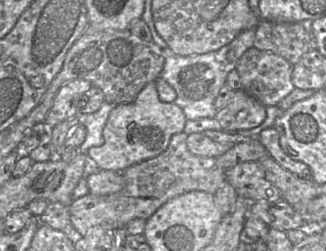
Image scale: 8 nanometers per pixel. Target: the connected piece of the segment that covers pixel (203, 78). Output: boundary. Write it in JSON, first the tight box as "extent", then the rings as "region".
{"extent":[160,28,255,120],"region":[[[255,28],[244,30],[229,44],[204,54],[180,56],[169,47],[162,49],[165,63],[160,77],[166,80],[176,91],[174,103],[182,108],[187,120],[215,117],[217,112],[214,104],[215,98],[222,86],[226,84],[228,73],[236,69],[237,66],[237,62],[228,60],[227,53],[230,50],[235,50],[236,59],[240,59],[245,51],[254,47],[255,34]]]}

